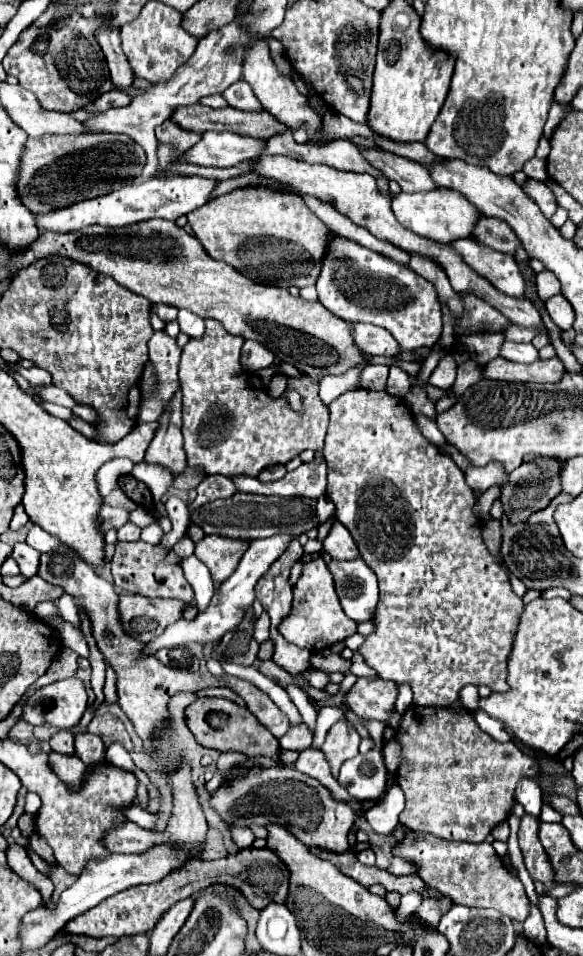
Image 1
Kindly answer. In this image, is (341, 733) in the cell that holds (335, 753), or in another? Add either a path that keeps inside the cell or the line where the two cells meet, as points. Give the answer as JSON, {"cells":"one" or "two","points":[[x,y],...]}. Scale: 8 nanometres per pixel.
{"cells":"one","points":[[341,743]]}

